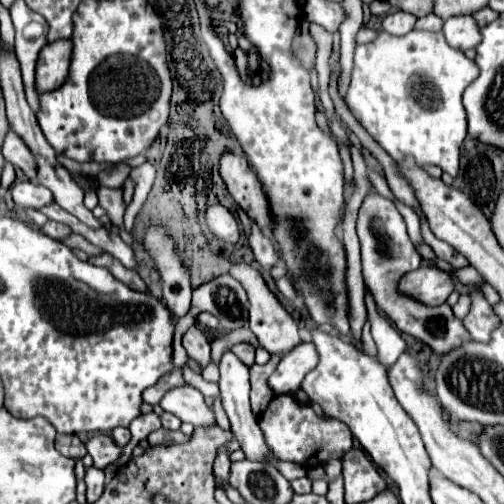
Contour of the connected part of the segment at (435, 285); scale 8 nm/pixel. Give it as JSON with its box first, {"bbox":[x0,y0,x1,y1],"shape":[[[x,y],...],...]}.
{"bbox":[398,265,454,307],"shape":[[[420,265],[418,269],[402,275],[398,289],[402,295],[408,295],[428,307],[436,307],[442,305],[454,291],[454,283],[450,273]]]}

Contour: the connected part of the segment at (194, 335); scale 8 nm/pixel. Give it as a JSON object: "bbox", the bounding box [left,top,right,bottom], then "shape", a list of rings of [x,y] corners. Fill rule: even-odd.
{"bbox":[182,327,210,369],"shape":[[[190,327],[190,331],[182,339],[182,345],[184,345],[188,357],[194,359],[202,369],[210,363],[210,343],[198,329]]]}

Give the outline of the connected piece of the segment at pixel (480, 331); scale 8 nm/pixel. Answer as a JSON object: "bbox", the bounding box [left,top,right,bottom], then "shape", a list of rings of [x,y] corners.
{"bbox":[464,293,500,343],"shape":[[[470,293],[472,309],[464,319],[464,327],[470,331],[474,341],[488,343],[492,331],[500,325],[500,317],[494,313],[490,303],[480,293]]]}

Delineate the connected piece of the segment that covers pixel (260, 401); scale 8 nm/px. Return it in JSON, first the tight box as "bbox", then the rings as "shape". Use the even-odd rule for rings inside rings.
{"bbox":[250,353,282,415],"shape":[[[272,353],[270,355],[270,361],[264,363],[264,365],[256,365],[256,379],[252,377],[250,383],[252,383],[252,393],[250,393],[250,403],[252,403],[252,413],[254,415],[260,415],[268,403],[274,399],[274,391],[270,389],[268,385],[268,377],[274,373],[274,369],[278,367],[282,355],[280,353]]]}

